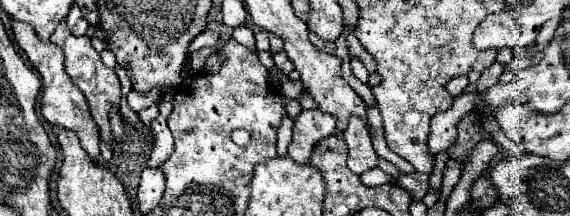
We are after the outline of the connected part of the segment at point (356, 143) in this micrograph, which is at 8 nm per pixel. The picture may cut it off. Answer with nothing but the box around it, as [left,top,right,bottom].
[344,117,378,175]

